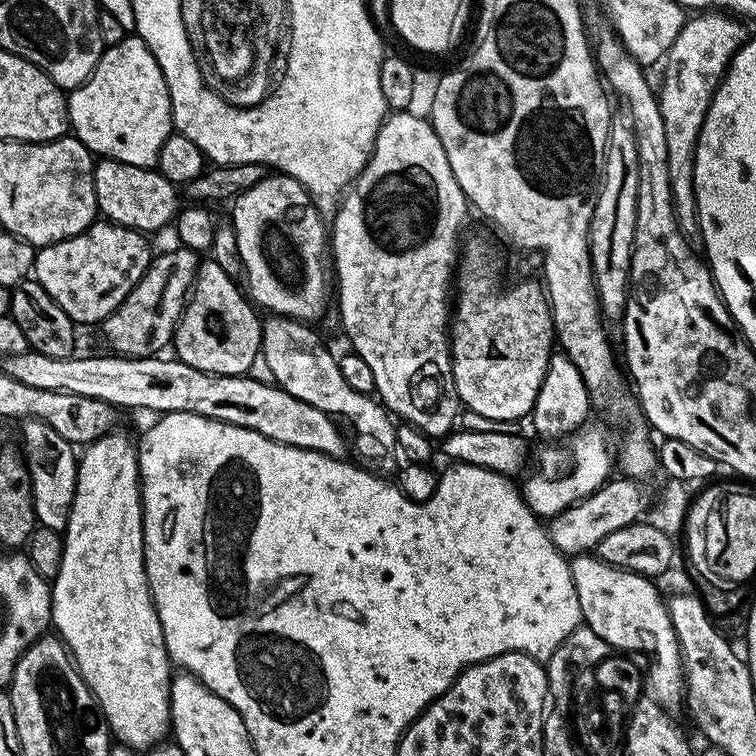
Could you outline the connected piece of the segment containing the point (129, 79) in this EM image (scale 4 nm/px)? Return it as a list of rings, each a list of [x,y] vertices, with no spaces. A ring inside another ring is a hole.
[[[135,34],[125,35],[122,42],[105,47],[96,69],[88,75],[88,81],[67,93],[68,122],[76,139],[87,146],[89,152],[100,158],[126,162],[139,168],[156,168],[158,154],[162,150],[162,142],[173,135],[174,110],[170,106],[170,90],[166,90],[166,78],[162,78],[162,70],[150,54],[146,42],[142,42]]]

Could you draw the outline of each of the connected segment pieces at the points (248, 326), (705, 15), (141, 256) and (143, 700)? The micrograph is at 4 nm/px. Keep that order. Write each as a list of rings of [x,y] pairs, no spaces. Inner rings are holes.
[[[208,258],[199,265],[190,299],[176,323],[175,359],[219,376],[242,376],[250,370],[254,356],[261,352],[261,317],[250,303],[241,285],[227,276],[226,270]]]
[[[700,10],[689,15],[685,19],[678,38],[674,38],[666,57],[666,63],[663,65],[663,68],[665,67],[664,80],[668,85],[665,86],[664,93],[662,91],[659,93],[658,99],[662,122],[666,126],[666,158],[670,166],[670,190],[676,207],[676,221],[680,224],[681,232],[689,238],[695,237],[700,230],[700,223],[696,221],[696,199],[694,198],[696,143],[700,137],[702,122],[706,122],[706,114],[710,110],[710,102],[716,92],[716,87],[723,80],[733,56],[743,46],[744,41],[749,39],[750,32],[747,32],[739,23],[743,24],[735,15],[719,10]]]
[[[94,222],[69,240],[43,245],[36,254],[34,279],[77,325],[99,325],[119,308],[152,263],[154,252],[144,240],[141,233],[121,224]]]
[[[120,430],[109,432],[83,449],[76,465],[76,493],[63,537],[62,566],[50,584],[51,627],[57,628],[55,631],[63,640],[64,647],[72,653],[80,676],[96,696],[96,703],[104,713],[111,735],[130,748],[147,750],[169,735],[172,719],[170,690],[174,672],[170,667],[156,603],[152,601],[152,591],[148,589],[148,575],[144,569],[140,454],[134,440],[123,436]]]

